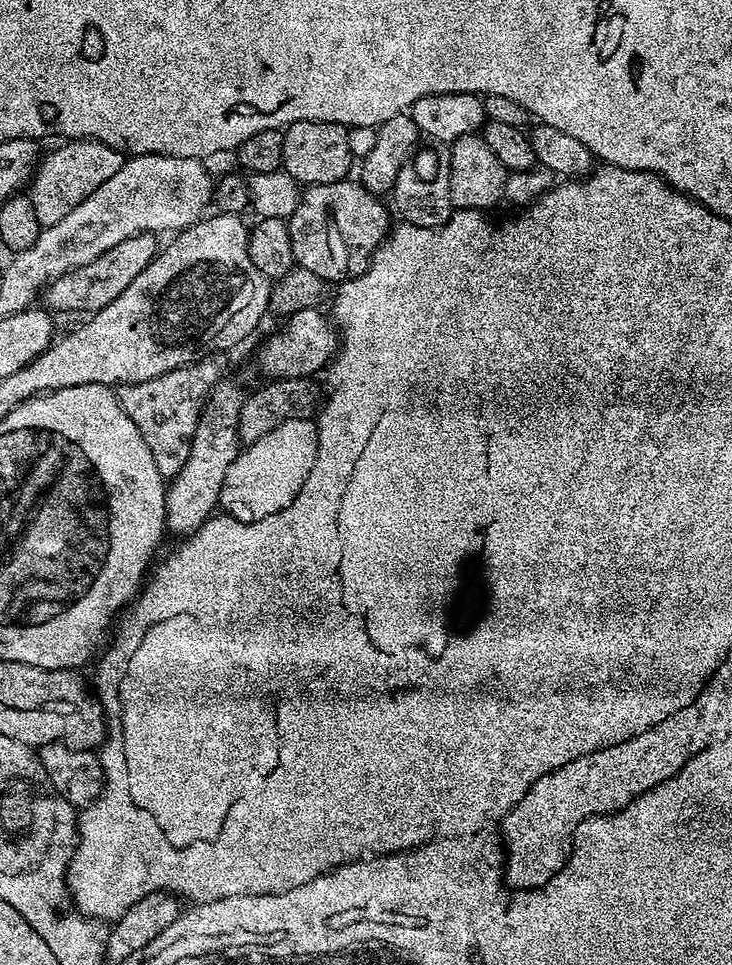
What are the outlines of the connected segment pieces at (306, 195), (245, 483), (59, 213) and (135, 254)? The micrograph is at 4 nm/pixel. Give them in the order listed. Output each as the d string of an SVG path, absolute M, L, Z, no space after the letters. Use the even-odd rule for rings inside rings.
M352 178L307 185L300 193L297 208L287 219L290 246L294 250L296 264L329 282L343 282L353 276L361 276L368 269L368 262L374 250L378 250L378 246L390 231L390 223L388 224L390 208L387 203L384 205L383 202L385 201L379 195L366 190L363 184Z
M308 418L291 419L285 426L294 426L296 434L276 434L278 427L249 444L236 456L223 479L219 507L238 518L246 526L256 526L278 510L285 509L301 492L307 475L317 462L318 438L306 432ZM250 470L250 478L244 474Z
M70 140L59 146L61 148L54 149L49 156L47 153L41 159L30 181L30 197L41 226L62 222L62 218L66 218L74 206L94 194L94 190L102 186L106 178L122 170L126 159L125 153L115 152L97 140Z
M143 232L134 238L126 238L126 242L118 242L114 250L106 250L106 254L94 258L94 262L53 280L43 289L43 303L49 309L57 308L60 312L91 314L100 311L110 302L114 302L114 298L118 298L118 294L122 294L122 290L126 290L126 286L130 286L130 282L134 282L134 278L138 278L138 274L142 274L146 266L150 266L158 251L156 240L153 233Z

